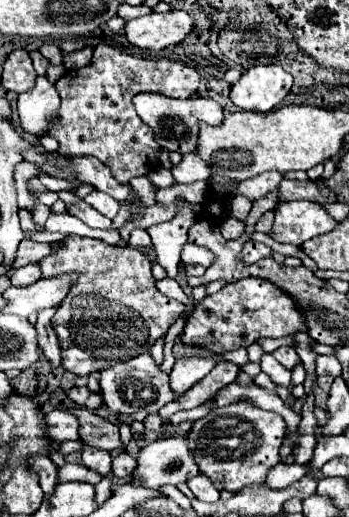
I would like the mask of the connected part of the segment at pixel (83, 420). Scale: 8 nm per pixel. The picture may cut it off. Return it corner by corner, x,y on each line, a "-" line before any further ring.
84,407
68,409
68,413
78,417
78,421
80,421
80,439
86,445
94,445
94,447
104,449
104,451
114,451
116,447
122,445
118,425
110,423
108,419
96,415
90,409
84,409

